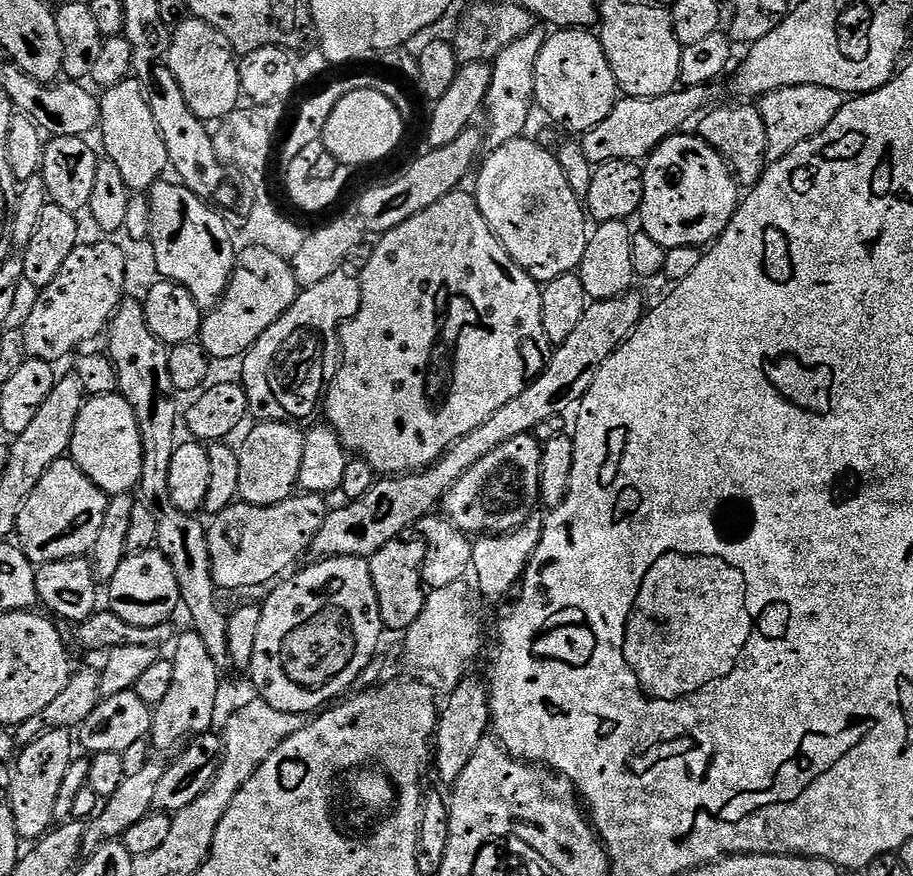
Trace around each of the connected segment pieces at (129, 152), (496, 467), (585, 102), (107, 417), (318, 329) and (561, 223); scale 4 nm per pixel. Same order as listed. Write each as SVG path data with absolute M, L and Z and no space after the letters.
M135 78L123 80L118 82L118 86L103 89L98 103L98 136L104 139L103 155L110 162L114 162L114 166L118 166L126 186L133 193L147 193L155 184L160 183L169 171L170 165L166 154L166 142L162 142L158 122L154 122L154 114L150 114L150 102L145 85Z
M535 435L510 438L510 442L502 442L498 450L490 450L486 458L474 462L466 474L444 495L442 501L443 515L455 528L461 528L469 534L484 534L490 536L502 536L506 532L512 532L518 526L522 526L537 511L540 504L540 449L541 441Z
M583 28L556 30L545 39L534 70L535 107L556 124L583 134L598 126L614 110L618 89L614 70L606 62L599 35Z
M119 391L92 394L85 399L82 410L78 414L78 422L74 422L74 434L70 458L109 497L123 492L132 492L142 478L142 438L138 430L138 418L134 418L134 410L125 396Z
M361 246L352 255L340 263L338 270L330 274L330 278L322 278L318 286L303 289L297 295L295 302L254 342L250 351L242 357L244 377L242 383L246 390L249 413L257 421L273 420L279 424L299 425L300 420L308 420L315 414L318 405L325 399L328 386L340 369L340 330L347 320L352 320L358 314L362 302L362 274L368 261L370 252L367 247Z
M528 139L511 140L506 142L506 146L491 149L483 157L479 165L480 173L479 168L475 173L477 176L474 195L478 210L482 210L482 218L486 218L490 230L494 230L498 242L502 242L512 261L522 266L522 270L526 270L530 278L545 285L554 278L562 278L562 274L570 274L579 269L586 254L590 220L581 197L576 196L574 190L570 190L570 182L566 182L566 174L562 174L556 152L547 152L542 145Z

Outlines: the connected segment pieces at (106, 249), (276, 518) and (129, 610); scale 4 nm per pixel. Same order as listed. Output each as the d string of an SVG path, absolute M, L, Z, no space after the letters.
M105 238L94 245L77 244L76 248L62 262L62 270L54 274L54 282L50 286L39 289L36 301L24 320L22 331L24 333L24 351L33 360L44 360L47 364L59 365L59 360L64 360L75 348L88 344L96 335L103 333L112 321L112 315L120 301L125 299L124 287L128 284L128 256L116 244L111 244L111 239Z
M293 494L270 506L237 502L211 517L207 525L208 545L212 577L217 589L236 592L239 588L260 588L283 577L283 572L303 552L311 549L318 530L322 530L322 522L326 522L328 517L328 502L323 496Z
M158 550L129 554L122 566L118 566L118 574L114 574L114 578L107 581L106 588L107 607L130 626L149 628L169 623L176 608L178 612L181 607L180 587L178 578L174 578L174 566L170 566L170 562Z

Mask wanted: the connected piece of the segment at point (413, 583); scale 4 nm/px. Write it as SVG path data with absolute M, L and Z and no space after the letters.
M401 538L392 540L382 550L378 550L370 558L368 569L374 582L374 590L378 598L378 610L380 621L384 623L385 629L390 633L403 633L422 614L422 606L426 589L422 578L422 566L426 558L424 542L419 538Z

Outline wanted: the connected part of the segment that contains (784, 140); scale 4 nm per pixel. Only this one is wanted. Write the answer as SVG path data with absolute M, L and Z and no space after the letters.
M790 86L759 97L762 122L766 122L769 161L781 160L790 154L790 150L794 150L794 146L812 140L819 132L826 130L826 126L834 122L834 114L842 110L845 99L845 93L826 90L826 86Z

